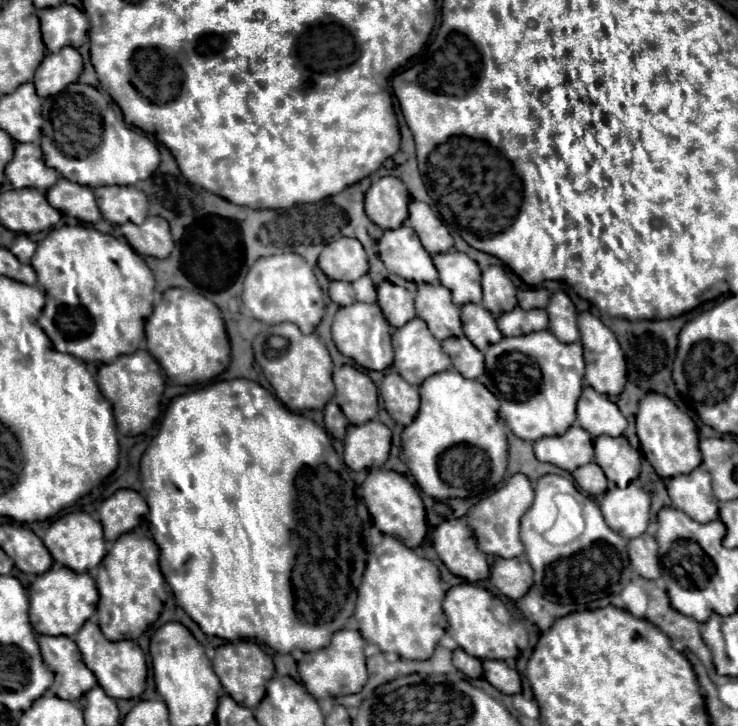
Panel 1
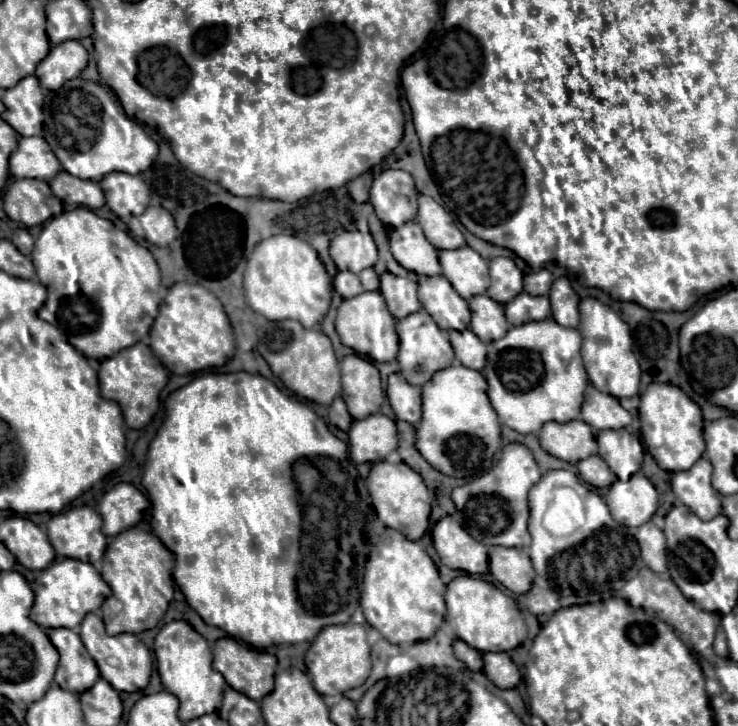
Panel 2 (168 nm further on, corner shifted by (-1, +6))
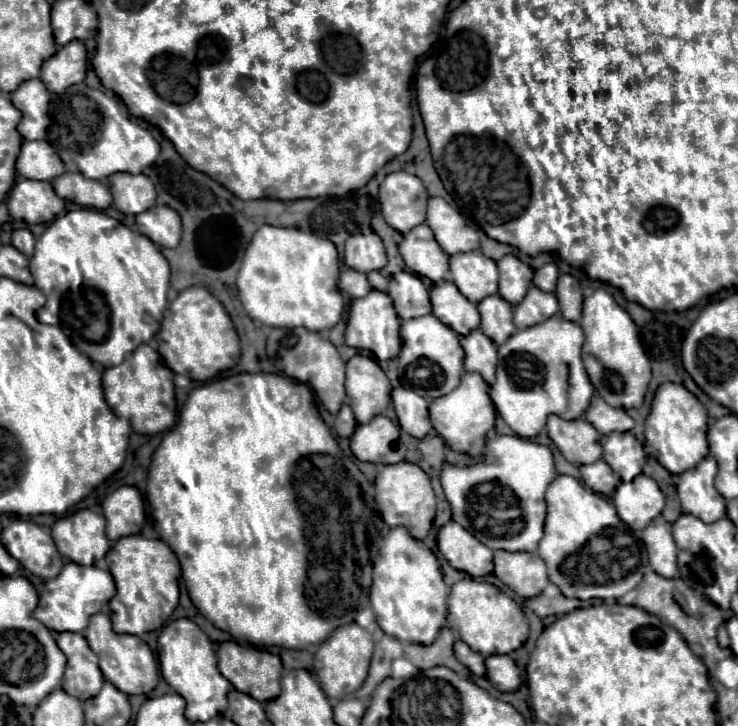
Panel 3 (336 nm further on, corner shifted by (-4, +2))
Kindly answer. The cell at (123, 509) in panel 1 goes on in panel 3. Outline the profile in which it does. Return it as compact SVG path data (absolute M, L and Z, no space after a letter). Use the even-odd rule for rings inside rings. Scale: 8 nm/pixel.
M120 486L102 502L106 534L110 540L140 534L144 524L144 500L138 488Z

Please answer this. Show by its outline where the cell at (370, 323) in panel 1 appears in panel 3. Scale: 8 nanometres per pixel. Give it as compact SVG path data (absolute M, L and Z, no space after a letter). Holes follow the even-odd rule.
M372 290L368 296L352 300L350 318L346 324L346 344L358 350L368 350L378 360L390 360L398 356L400 346L402 346L400 318L392 306L392 298L388 298L386 292Z

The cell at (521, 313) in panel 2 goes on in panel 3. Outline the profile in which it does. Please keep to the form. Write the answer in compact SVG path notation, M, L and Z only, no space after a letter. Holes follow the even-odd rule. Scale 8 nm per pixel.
M532 286L524 300L514 306L514 324L518 330L524 330L528 326L534 326L536 322L544 322L544 318L550 318L556 312L558 312L556 294Z

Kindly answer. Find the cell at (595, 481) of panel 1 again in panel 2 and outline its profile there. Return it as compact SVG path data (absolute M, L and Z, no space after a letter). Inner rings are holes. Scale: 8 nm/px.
M589 456L577 462L577 470L579 476L595 488L609 488L615 482L615 474L609 470L609 466L605 466L605 462L599 456Z

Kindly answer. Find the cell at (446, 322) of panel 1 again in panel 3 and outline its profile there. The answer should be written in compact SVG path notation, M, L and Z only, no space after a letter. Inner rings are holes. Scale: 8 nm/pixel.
M440 282L432 286L432 314L440 318L458 334L468 334L480 326L476 304L468 302L454 282Z

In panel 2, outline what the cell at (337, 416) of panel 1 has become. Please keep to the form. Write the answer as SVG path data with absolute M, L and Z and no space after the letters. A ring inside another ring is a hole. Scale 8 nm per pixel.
M335 398L333 404L329 406L329 422L331 422L333 426L337 426L339 430L347 432L349 426L351 426L351 420L353 420L353 418L351 418L351 414L347 412L345 402L343 402L341 398Z

